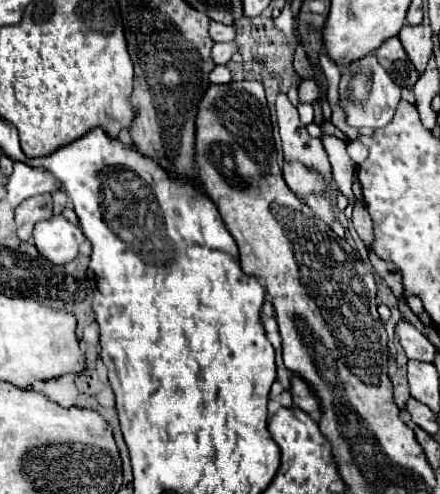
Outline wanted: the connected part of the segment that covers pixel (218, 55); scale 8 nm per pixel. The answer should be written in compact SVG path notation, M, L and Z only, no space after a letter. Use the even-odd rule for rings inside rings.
M216 43L212 47L212 61L216 65L226 65L236 51L238 51L238 47L234 43Z

